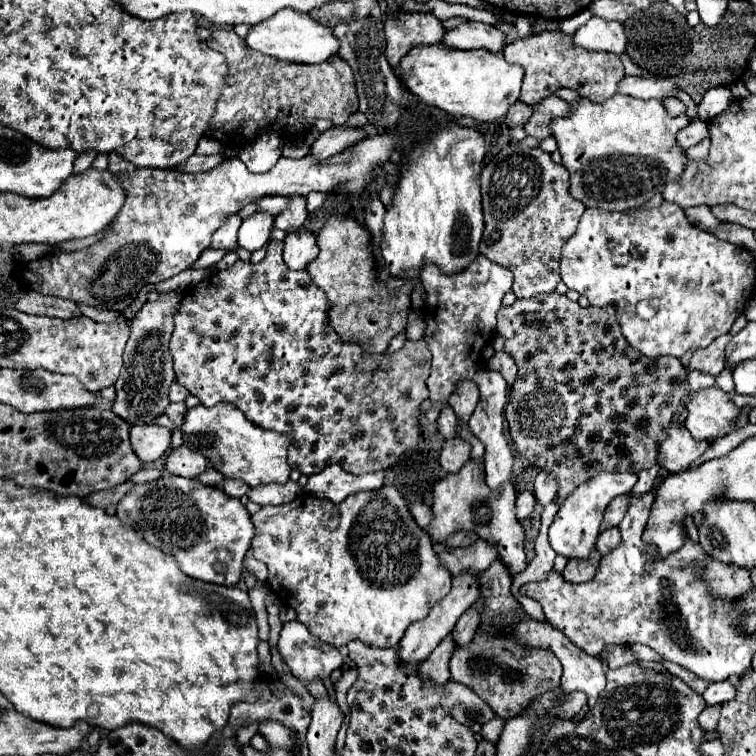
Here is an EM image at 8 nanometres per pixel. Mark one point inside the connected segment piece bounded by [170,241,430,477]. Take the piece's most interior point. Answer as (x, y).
(261, 340)

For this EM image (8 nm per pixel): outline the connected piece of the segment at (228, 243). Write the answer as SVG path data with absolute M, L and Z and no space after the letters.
M238 215L228 217L226 223L212 235L212 249L232 249L236 245L236 231L240 223L242 219Z

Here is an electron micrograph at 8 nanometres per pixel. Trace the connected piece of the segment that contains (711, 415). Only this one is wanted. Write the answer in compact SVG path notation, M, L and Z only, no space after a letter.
M718 387L696 391L688 401L686 411L688 417L684 421L684 427L698 441L728 433L732 429L734 417L738 417L740 413L740 409L730 401L730 395L726 395Z

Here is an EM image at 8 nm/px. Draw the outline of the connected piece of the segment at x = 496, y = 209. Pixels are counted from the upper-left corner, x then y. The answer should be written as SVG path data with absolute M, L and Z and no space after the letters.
M514 143L482 169L480 183L486 223L480 253L514 273L512 291L518 299L552 293L560 281L560 249L576 233L586 209L582 201L570 195L568 171L554 163L548 153Z

